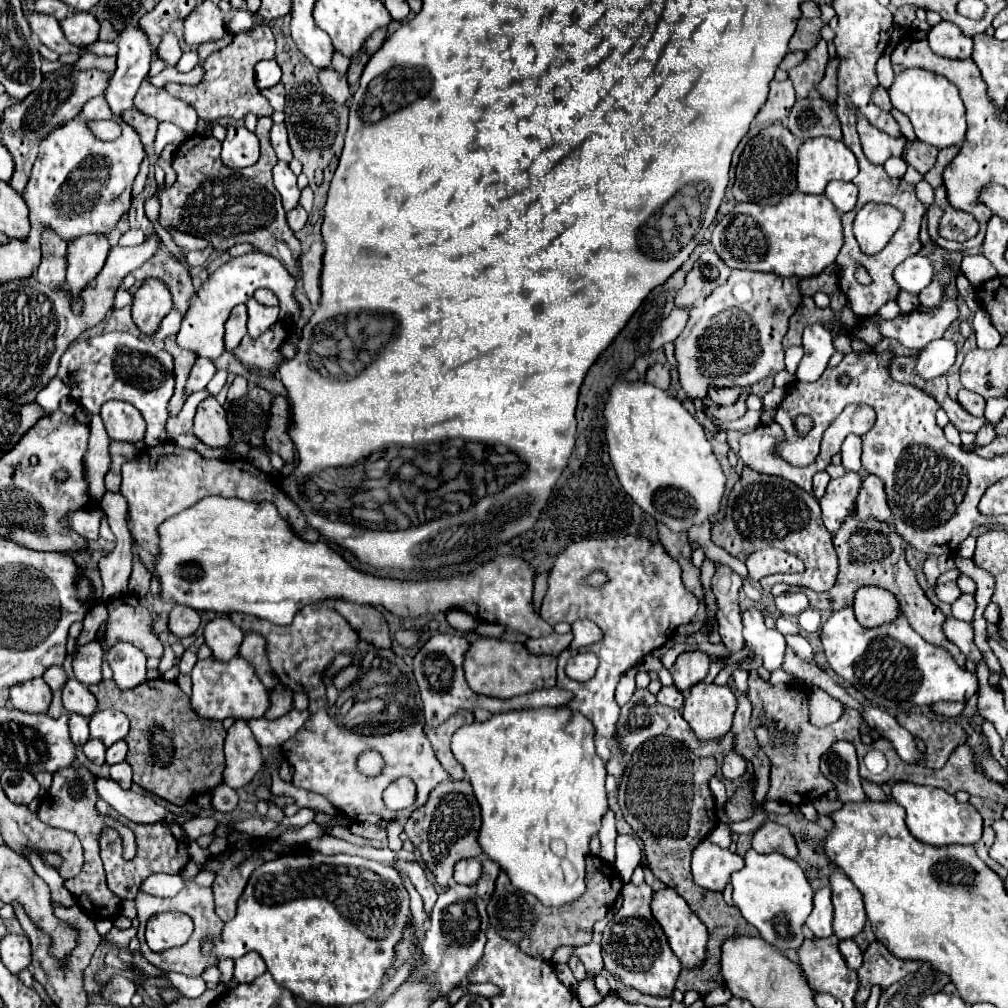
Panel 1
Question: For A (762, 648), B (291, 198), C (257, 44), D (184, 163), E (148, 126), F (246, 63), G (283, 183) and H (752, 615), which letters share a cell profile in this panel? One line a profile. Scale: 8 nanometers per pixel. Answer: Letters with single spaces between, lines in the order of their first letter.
A H
B G
C F
D
E

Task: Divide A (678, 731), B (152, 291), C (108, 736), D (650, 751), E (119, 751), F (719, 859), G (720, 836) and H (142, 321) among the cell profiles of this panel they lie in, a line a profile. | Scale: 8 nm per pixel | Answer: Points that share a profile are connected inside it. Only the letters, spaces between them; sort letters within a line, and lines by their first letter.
A
B H
C
D
E
F
G

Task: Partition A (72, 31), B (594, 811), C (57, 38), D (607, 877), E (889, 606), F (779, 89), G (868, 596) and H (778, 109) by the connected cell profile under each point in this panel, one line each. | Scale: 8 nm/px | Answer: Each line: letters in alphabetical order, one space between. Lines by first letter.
A
B
C
D
E G
F H

